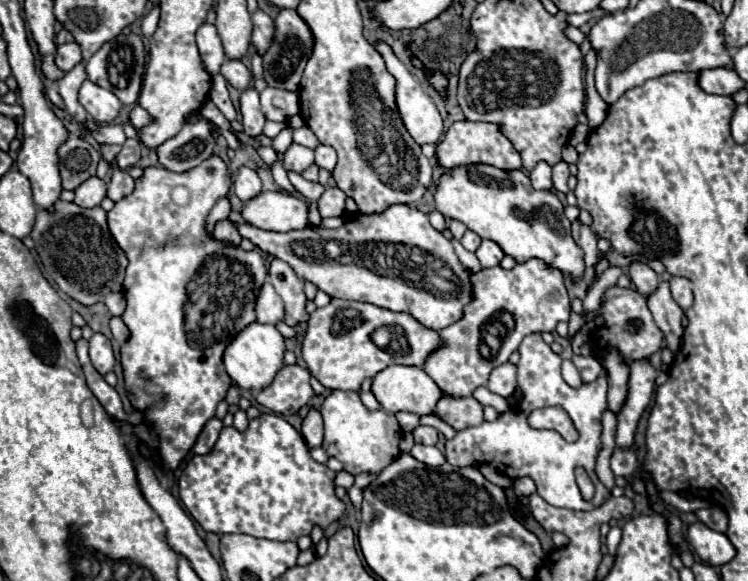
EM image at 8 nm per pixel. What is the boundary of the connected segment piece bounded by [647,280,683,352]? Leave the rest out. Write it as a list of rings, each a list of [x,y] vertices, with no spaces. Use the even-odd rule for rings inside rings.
[[[665,280],[659,282],[657,292],[651,292],[647,296],[647,306],[655,318],[655,324],[663,330],[671,352],[679,352],[683,346],[683,326],[681,326],[683,310],[673,300],[669,282]]]

